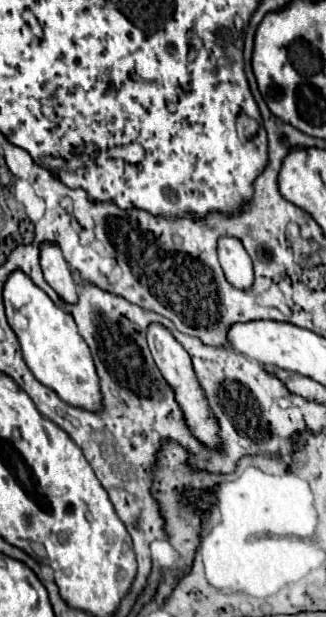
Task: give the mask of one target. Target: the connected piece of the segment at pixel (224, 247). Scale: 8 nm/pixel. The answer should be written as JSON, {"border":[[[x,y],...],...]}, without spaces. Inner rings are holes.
{"border":[[[221,238],[219,240],[219,262],[225,272],[227,282],[237,290],[249,290],[253,286],[255,274],[249,254],[241,246],[237,238]]]}

